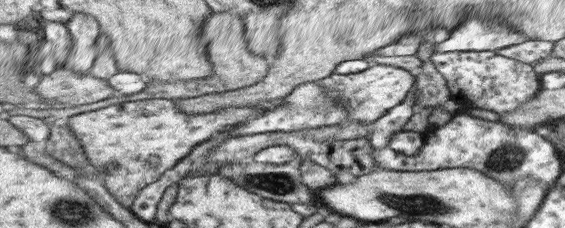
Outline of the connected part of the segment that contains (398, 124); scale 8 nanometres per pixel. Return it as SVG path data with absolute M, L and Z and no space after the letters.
M413 92L405 98L405 101L399 103L392 110L388 110L382 118L377 119L372 126L371 133L368 135L369 140L373 143L374 149L386 148L389 144L391 135L396 135L404 129L404 125L410 121L417 107L413 98Z

